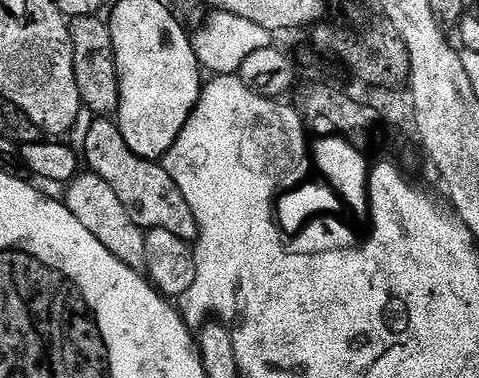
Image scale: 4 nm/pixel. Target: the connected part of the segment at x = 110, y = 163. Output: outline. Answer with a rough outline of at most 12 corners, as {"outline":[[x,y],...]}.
{"outline":[[117,120],[88,132],[89,172],[141,229],[198,239],[196,215],[165,164],[136,155]]}

